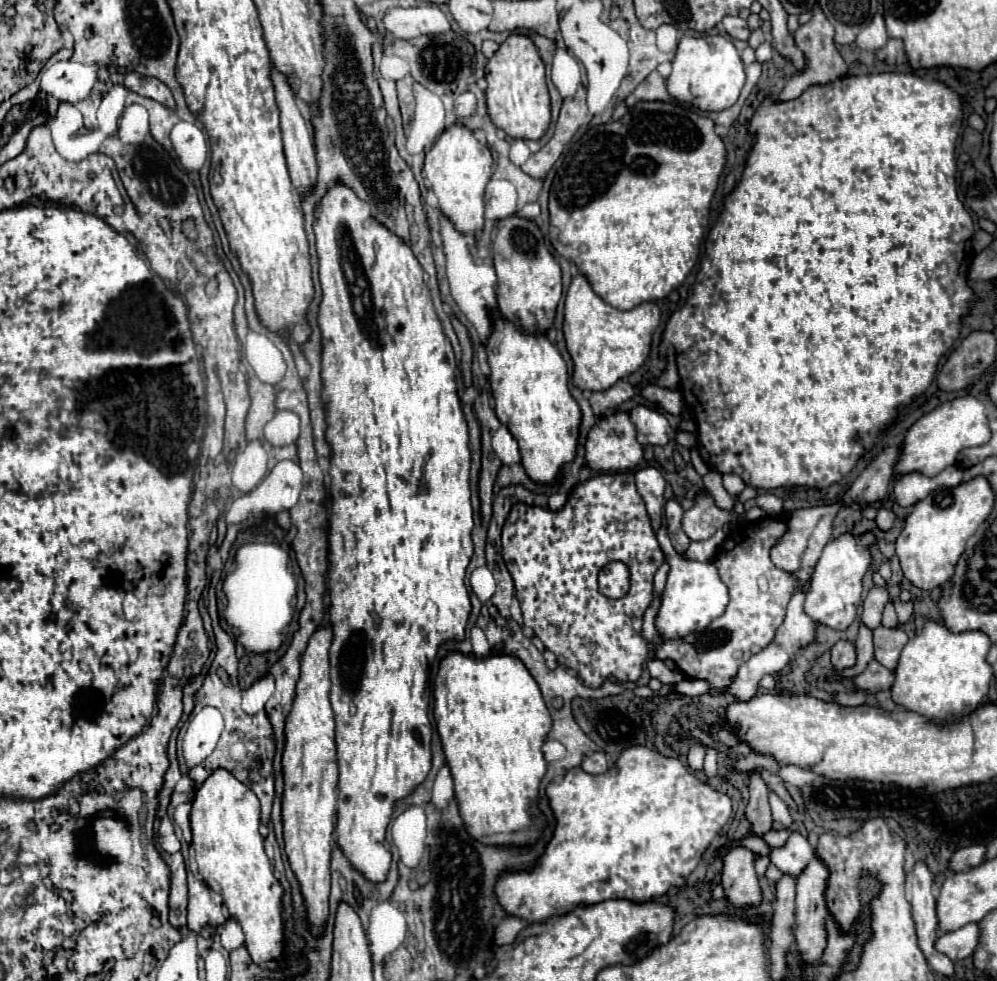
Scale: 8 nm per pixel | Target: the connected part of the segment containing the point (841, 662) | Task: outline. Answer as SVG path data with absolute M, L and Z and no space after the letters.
M838 640L832 648L832 666L836 670L850 668L856 662L856 648L848 640Z

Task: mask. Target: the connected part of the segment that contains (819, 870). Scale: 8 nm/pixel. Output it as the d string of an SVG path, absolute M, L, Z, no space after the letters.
M812 858L808 866L798 876L796 886L796 948L802 954L802 958L810 964L816 964L826 948L826 884L828 884L828 866L820 858Z

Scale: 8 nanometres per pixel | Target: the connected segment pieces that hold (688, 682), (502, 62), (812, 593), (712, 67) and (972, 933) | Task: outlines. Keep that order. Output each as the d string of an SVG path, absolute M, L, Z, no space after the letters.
M684 678L682 682L678 682L674 686L674 690L678 694L684 694L684 696L702 696L710 690L710 684L706 680L692 680L692 678Z
M510 34L498 52L486 64L486 106L496 128L502 128L510 138L538 140L550 126L550 96L546 74L534 42L522 34Z
M846 532L826 544L826 548L814 568L810 590L806 592L804 610L810 618L814 618L816 622L820 622L828 628L836 628L836 630L844 630L854 622L858 604L862 600L862 588L864 588L862 580L872 566L870 546L874 542L876 542L874 532L864 532L858 536L852 532Z
M684 36L672 60L672 74L668 76L668 92L680 102L690 102L700 110L718 112L736 104L744 86L744 64L734 44L724 36Z
M966 924L960 930L946 932L944 936L940 936L936 948L938 952L946 954L950 960L964 960L976 952L978 940L980 940L980 926Z

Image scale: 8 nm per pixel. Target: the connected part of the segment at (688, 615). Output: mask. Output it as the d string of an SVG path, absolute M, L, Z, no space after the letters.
M660 528L658 532L660 548L666 556L666 562L670 564L666 588L662 594L662 604L656 614L656 630L662 640L678 640L692 632L696 632L702 626L708 626L714 618L718 618L728 604L728 588L722 584L718 570L712 562L694 562L682 558L674 546L670 544L670 538L666 534L666 528Z

